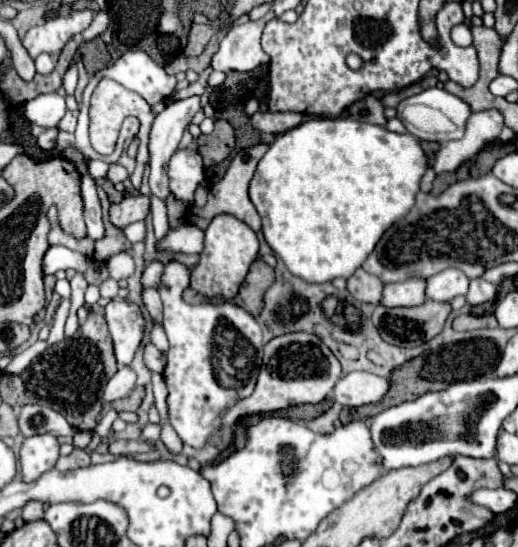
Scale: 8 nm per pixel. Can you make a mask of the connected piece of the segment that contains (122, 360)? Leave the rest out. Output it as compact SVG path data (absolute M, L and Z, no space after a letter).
M108 302L104 310L118 364L130 364L144 338L146 320L134 302Z

